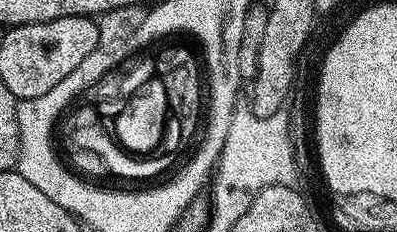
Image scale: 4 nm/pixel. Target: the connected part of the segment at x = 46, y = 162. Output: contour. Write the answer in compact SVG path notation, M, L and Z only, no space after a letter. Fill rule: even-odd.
M117 49L93 51L91 55L84 57L84 61L80 61L80 65L76 69L72 69L72 73L68 73L68 77L64 77L64 81L60 81L60 85L56 85L56 89L48 89L48 93L44 93L44 97L23 99L18 103L20 149L18 150L16 169L28 181L32 181L32 185L48 181L58 171L58 163L54 163L54 159L50 159L50 143L46 143L46 135L50 135L50 115L54 115L54 111L58 111L58 107L62 107L62 103L66 103L66 99L70 99L70 95L74 95L74 91L78 91L78 87L86 87L86 83L90 83L97 88L102 71L106 71L106 67L110 67L110 63L114 63L114 59L118 59Z

